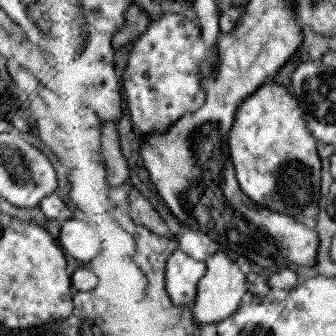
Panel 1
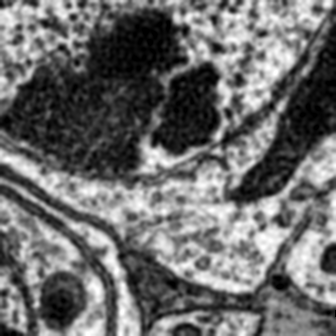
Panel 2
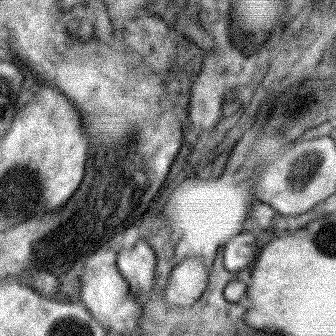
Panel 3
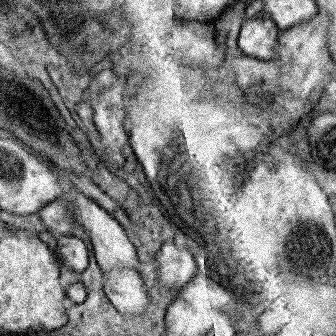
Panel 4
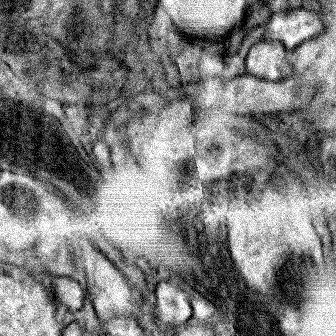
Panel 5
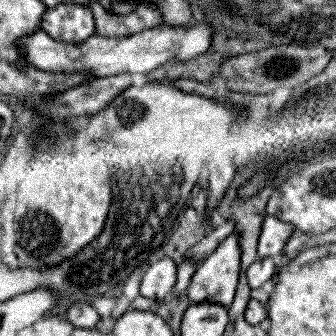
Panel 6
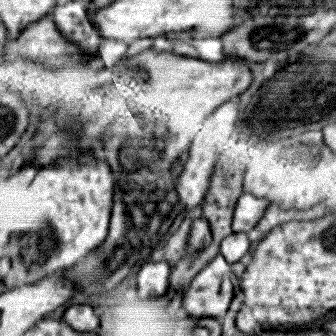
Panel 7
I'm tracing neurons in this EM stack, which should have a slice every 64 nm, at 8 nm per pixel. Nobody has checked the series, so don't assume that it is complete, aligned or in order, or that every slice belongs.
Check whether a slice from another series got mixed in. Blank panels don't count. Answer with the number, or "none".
2

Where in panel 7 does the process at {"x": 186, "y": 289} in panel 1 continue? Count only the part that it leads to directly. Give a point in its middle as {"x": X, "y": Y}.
{"x": 153, "y": 278}

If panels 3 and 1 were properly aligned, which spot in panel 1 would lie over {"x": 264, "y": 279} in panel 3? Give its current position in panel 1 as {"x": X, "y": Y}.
{"x": 56, "y": 269}

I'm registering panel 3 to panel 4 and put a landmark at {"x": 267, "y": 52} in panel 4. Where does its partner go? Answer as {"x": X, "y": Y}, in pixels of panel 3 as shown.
{"x": 62, "y": 2}

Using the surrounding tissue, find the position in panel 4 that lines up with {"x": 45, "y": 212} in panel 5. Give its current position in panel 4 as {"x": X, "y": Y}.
{"x": 30, "y": 172}

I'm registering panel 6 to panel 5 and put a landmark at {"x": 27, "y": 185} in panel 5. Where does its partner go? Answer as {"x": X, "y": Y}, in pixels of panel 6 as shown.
{"x": 326, "y": 168}

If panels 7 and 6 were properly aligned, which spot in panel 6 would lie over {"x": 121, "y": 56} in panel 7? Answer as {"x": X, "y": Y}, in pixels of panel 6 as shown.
{"x": 129, "y": 91}

